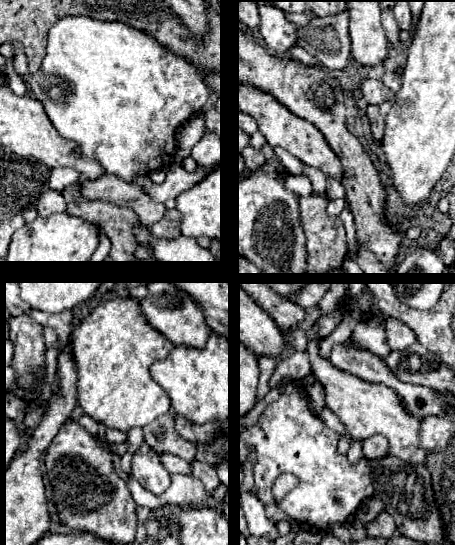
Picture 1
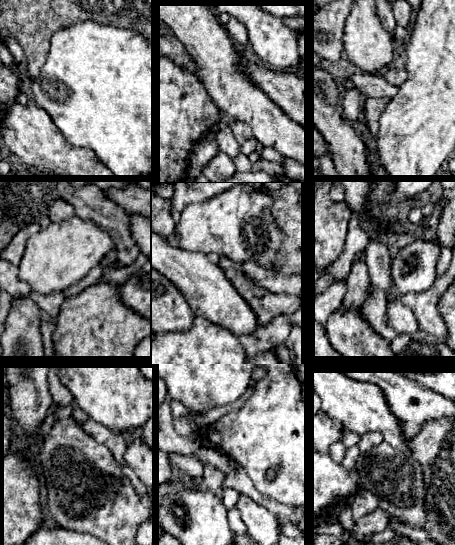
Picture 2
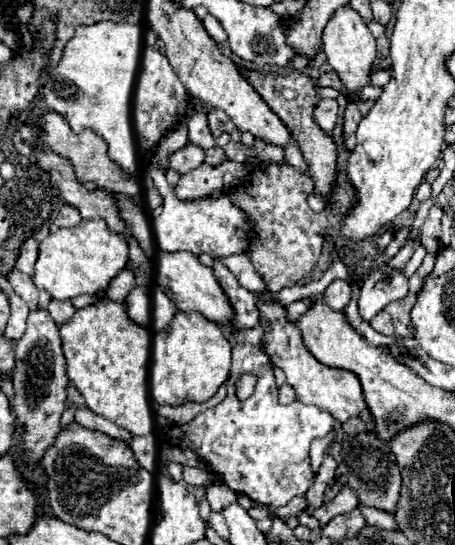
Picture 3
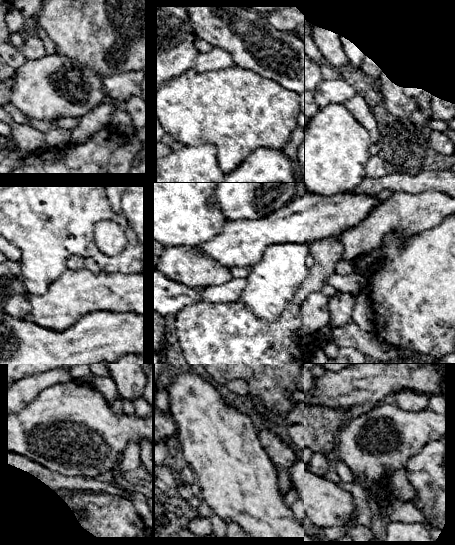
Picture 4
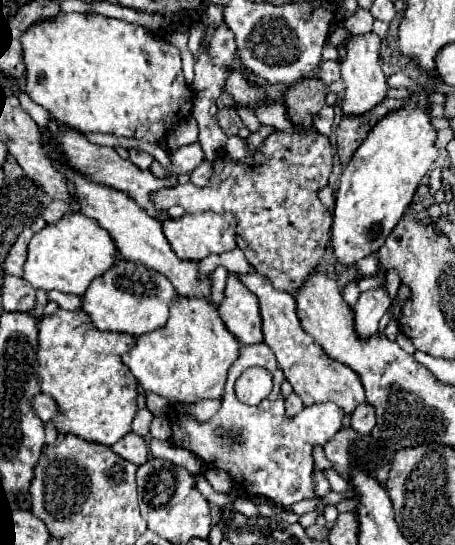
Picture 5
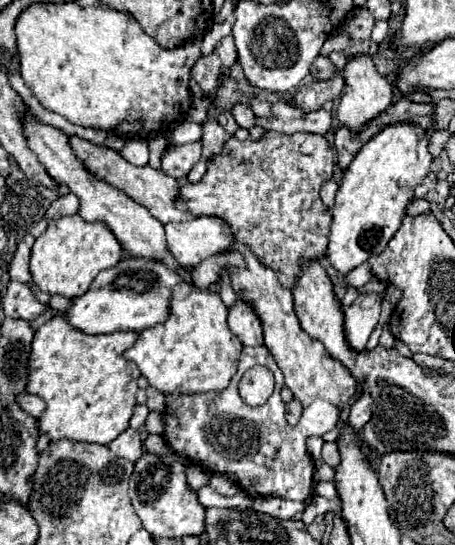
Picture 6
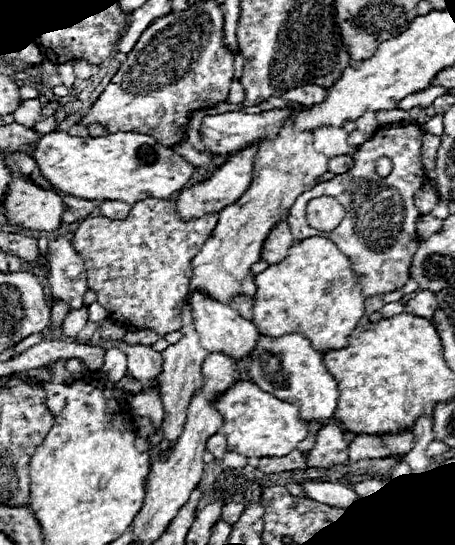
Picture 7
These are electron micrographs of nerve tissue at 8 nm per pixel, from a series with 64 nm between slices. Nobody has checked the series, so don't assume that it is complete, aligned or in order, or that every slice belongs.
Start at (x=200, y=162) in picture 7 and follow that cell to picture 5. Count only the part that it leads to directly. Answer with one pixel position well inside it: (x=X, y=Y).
(x=367, y=266)

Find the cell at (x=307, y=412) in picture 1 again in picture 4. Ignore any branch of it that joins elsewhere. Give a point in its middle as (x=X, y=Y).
(x=49, y=212)

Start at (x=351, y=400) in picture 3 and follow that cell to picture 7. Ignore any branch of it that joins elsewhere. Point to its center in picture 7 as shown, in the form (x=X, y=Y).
(x=285, y=166)

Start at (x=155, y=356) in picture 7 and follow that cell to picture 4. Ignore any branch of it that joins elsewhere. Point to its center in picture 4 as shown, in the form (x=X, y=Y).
(x=339, y=311)

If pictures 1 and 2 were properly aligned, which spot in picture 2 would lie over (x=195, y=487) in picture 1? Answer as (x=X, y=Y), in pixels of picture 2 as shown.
(x=198, y=479)

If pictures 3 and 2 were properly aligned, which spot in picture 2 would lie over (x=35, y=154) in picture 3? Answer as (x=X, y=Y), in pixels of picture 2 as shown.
(x=27, y=152)

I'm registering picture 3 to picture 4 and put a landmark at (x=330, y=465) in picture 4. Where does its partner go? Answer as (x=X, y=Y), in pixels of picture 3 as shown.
(x=315, y=68)

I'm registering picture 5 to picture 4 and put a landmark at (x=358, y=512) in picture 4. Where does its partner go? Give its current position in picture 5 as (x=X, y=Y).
(x=350, y=18)

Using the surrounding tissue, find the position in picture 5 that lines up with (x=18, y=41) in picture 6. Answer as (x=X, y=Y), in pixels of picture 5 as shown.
(x=20, y=49)

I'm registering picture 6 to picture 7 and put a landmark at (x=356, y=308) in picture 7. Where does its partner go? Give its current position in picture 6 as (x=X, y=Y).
(x=155, y=377)

